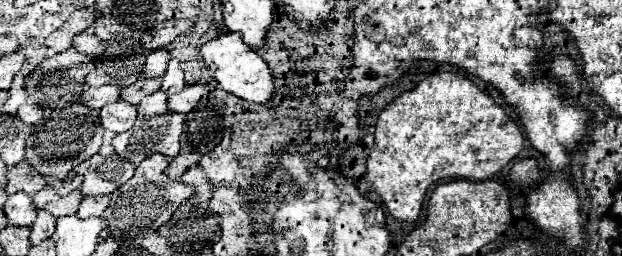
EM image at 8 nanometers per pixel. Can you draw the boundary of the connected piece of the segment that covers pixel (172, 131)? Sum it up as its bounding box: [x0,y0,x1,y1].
[112,91,184,165]

